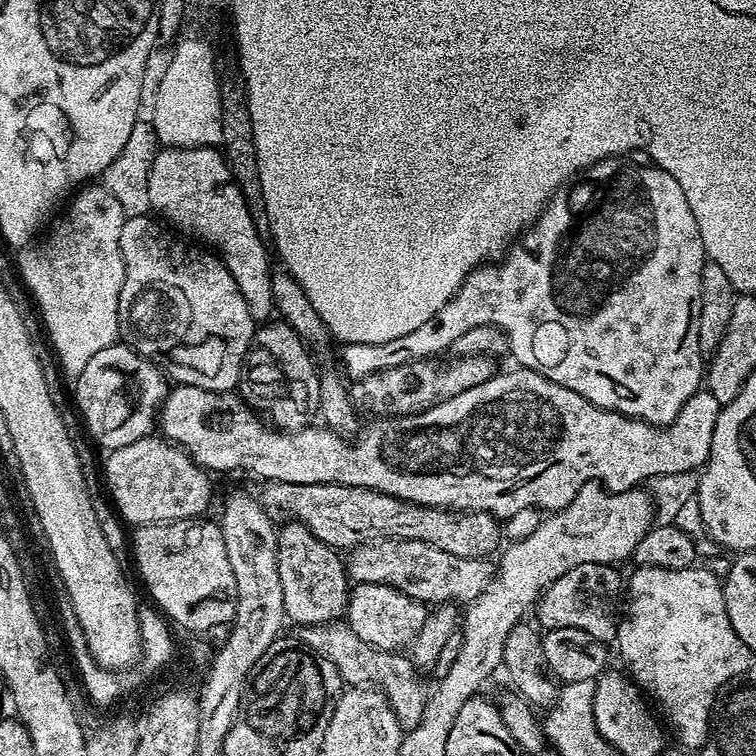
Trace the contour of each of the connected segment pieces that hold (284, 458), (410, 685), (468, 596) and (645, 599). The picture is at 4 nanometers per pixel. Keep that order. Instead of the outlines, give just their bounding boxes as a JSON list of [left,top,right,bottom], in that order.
[[158,367,665,518],[297,622,428,732],[347,539,495,604],[615,566,750,749]]

